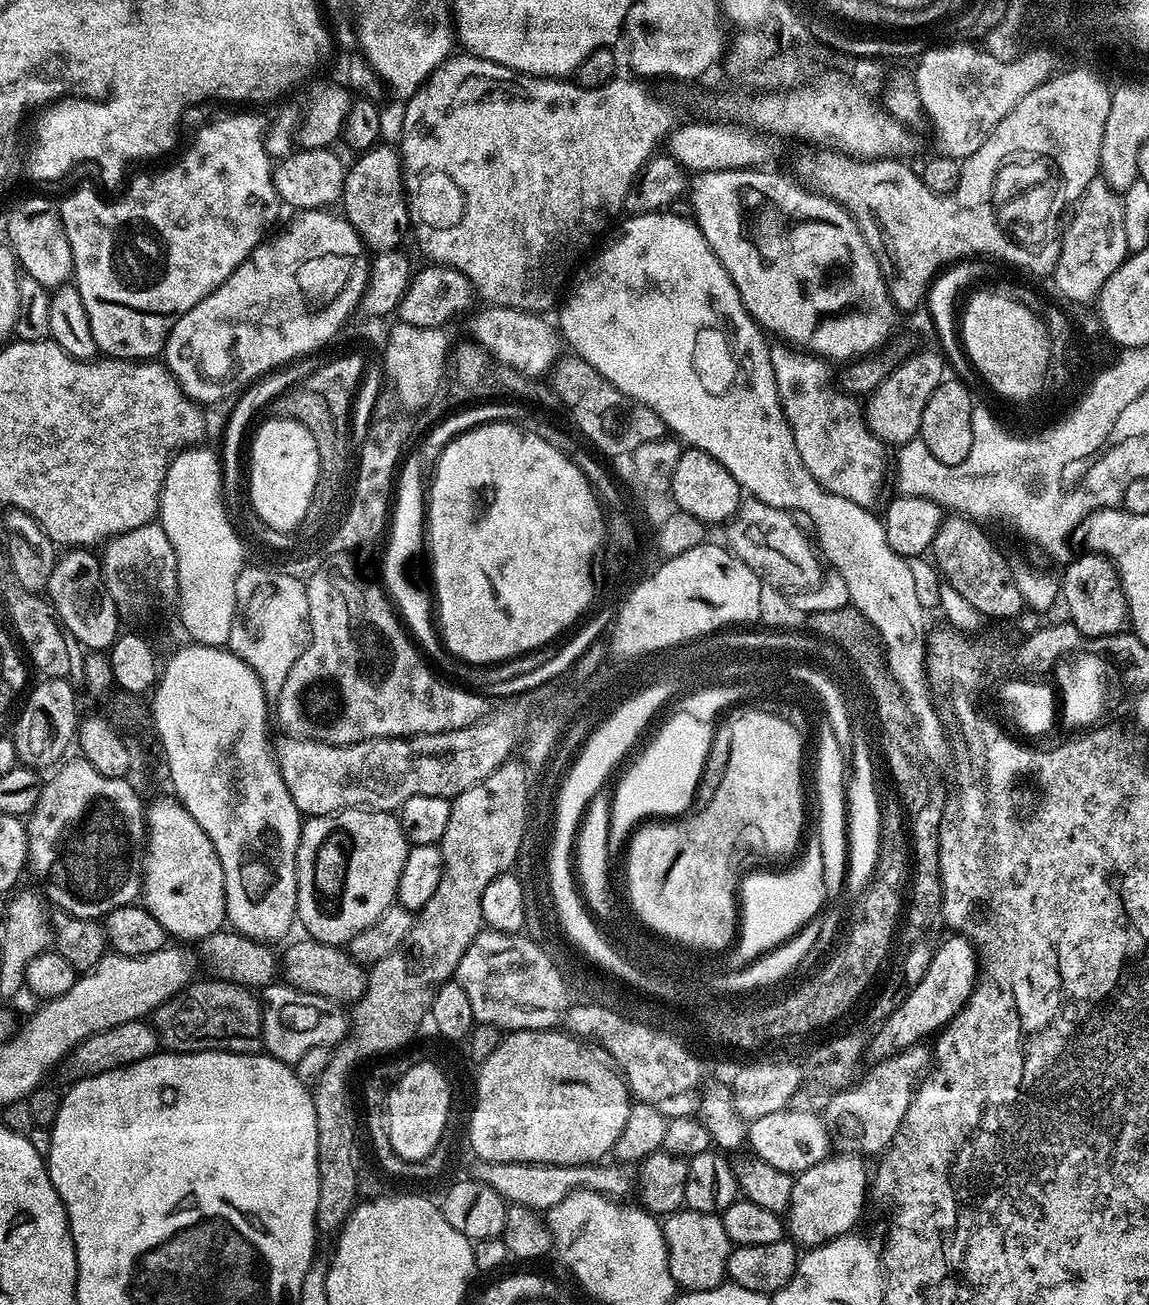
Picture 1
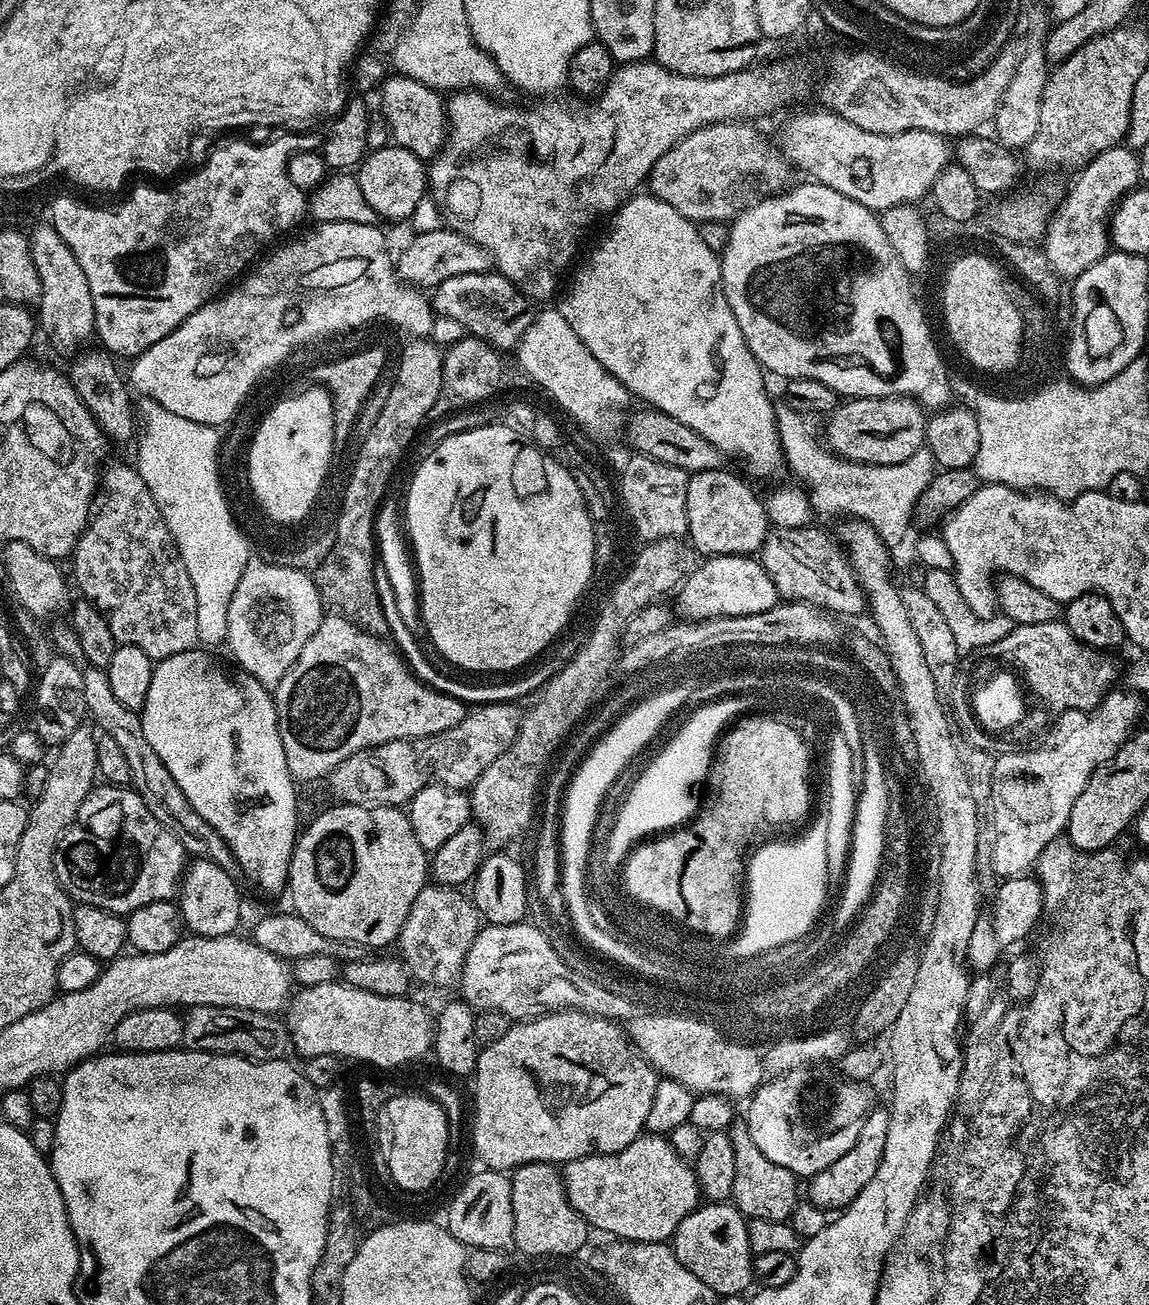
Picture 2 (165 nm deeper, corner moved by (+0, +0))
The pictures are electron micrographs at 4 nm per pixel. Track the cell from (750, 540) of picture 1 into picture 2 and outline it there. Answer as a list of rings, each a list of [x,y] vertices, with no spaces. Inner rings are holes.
[[[816,526],[798,529],[773,527],[760,547],[758,559],[766,574],[770,574],[770,582],[774,582],[777,597],[788,602],[849,611],[859,617],[866,608],[864,593],[860,591],[860,583],[852,573],[852,565],[845,553],[833,537],[832,540]]]

